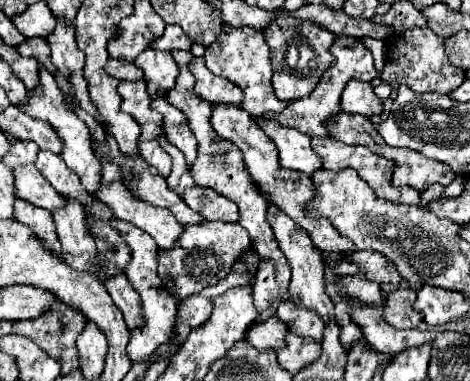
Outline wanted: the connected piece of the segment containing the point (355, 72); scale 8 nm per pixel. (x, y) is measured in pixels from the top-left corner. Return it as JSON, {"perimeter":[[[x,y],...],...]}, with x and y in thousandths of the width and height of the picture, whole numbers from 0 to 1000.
{"perimeter":[[[732,89],[715,94],[706,110],[706,126],[702,126],[702,142],[711,147],[711,163],[689,189],[689,199],[681,205],[681,215],[672,220],[664,247],[655,247],[638,262],[621,262],[621,273],[604,294],[566,297],[560,302],[562,310],[579,310],[600,331],[628,336],[660,357],[698,357],[698,315],[723,294],[723,247],[728,247],[732,226],[740,220],[740,210],[751,205],[770,210],[770,215],[791,215],[800,199],[809,199],[809,189],[796,178],[796,152],[791,152],[787,131],[762,100],[732,94]]]}

